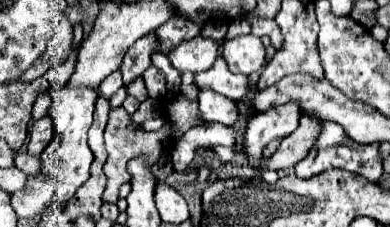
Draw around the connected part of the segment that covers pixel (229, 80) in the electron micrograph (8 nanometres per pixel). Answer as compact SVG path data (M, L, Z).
M218 56L216 64L206 70L206 72L198 72L194 76L194 84L198 90L214 90L230 100L240 100L246 90L248 90L248 78L244 74L234 74L228 70L226 60L222 56Z

